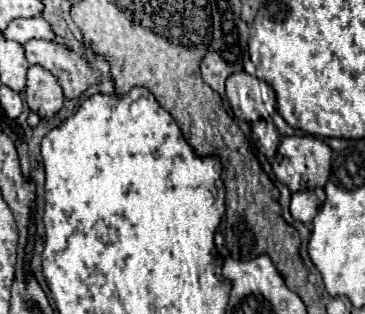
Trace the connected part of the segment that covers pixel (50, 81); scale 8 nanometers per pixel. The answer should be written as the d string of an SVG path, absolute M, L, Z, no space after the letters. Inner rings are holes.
M33 64L27 72L25 100L41 118L51 118L63 108L63 90L51 72L39 64Z

